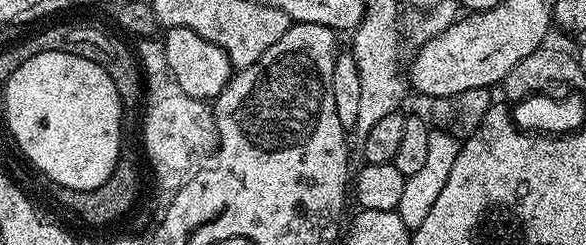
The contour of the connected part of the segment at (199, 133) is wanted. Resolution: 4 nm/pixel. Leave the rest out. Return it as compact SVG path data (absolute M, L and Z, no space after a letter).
M140 38L136 44L138 45L137 47L135 45L135 53L139 58L139 62L142 67L143 83L145 86L145 94L143 97L143 112L145 111L145 115L143 117L143 147L145 149L147 159L153 169L153 175L157 181L160 191L165 194L165 197L172 197L176 195L183 185L187 184L188 181L193 179L193 176L198 171L202 170L206 166L205 161L208 158L210 160L216 154L217 149L220 146L217 135L217 121L213 115L212 108L204 100L188 96L187 93L180 88L179 83L175 81L173 75L170 73L170 65L167 63L165 44L160 38Z

